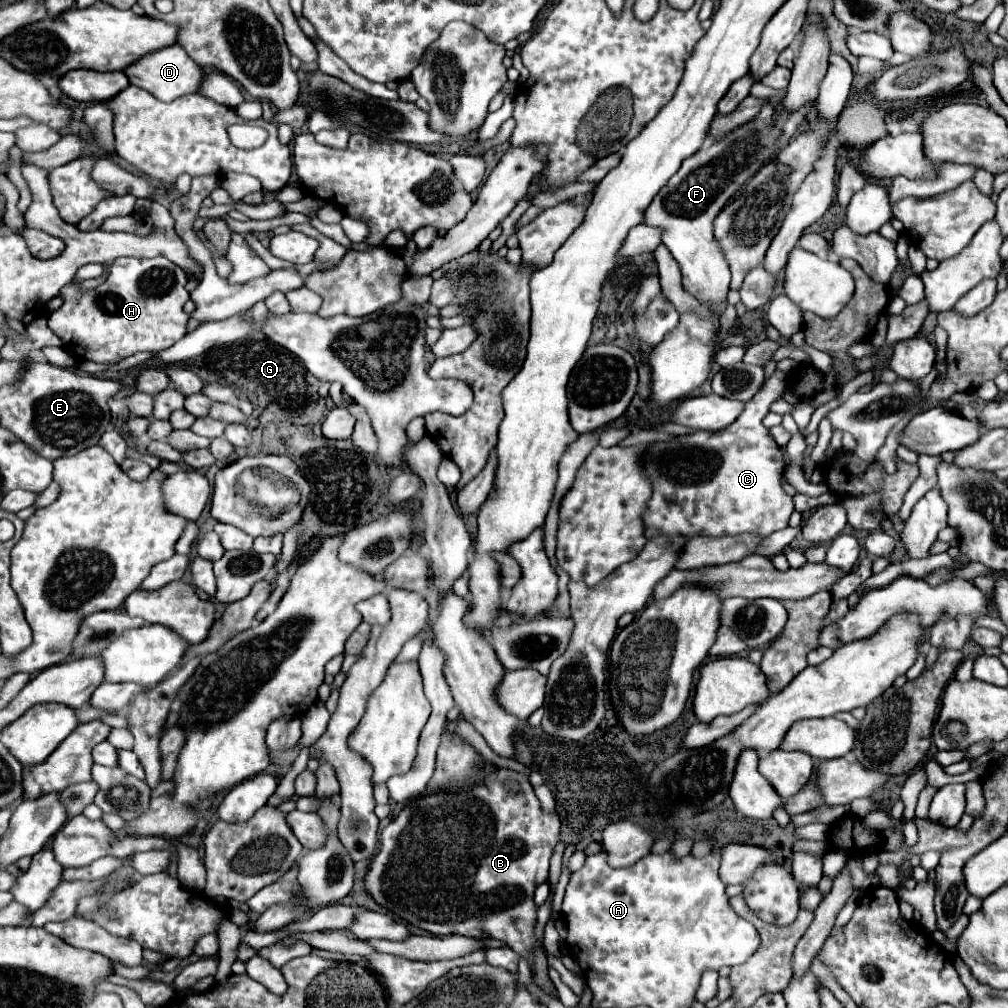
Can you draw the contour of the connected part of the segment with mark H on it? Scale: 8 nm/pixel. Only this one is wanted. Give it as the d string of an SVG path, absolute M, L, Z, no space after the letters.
M120 257L112 263L112 271L106 283L102 283L100 287L80 289L78 283L62 287L60 291L62 305L48 317L48 327L64 341L64 347L70 353L94 363L122 361L138 351L162 351L186 335L186 323L190 319L190 315L186 315L182 309L184 303L190 299L190 293L186 291L186 281L188 281L186 271L164 257L156 259Z

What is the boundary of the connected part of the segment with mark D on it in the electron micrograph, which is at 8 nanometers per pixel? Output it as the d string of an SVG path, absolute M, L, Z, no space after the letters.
M178 45L178 47L166 47L166 51L154 51L154 55L146 55L146 59L140 59L138 63L134 63L134 67L126 67L126 75L132 85L146 89L160 101L174 101L182 95L198 93L200 85L202 85L204 71Z

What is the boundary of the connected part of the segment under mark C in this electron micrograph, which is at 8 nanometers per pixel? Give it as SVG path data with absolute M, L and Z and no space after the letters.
M776 369L764 389L746 403L742 415L726 427L726 431L696 431L646 445L640 461L652 485L652 497L642 513L648 541L660 535L726 537L756 533L758 537L768 537L788 527L794 503L782 489L786 461L782 449L762 425L770 403L776 401L784 389L786 373Z

